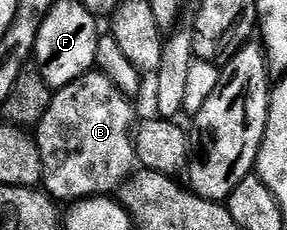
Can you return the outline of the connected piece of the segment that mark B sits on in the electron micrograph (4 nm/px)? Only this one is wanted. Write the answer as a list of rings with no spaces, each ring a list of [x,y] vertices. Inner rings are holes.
[[[101,71],[84,73],[51,96],[48,111],[36,126],[36,140],[42,160],[42,185],[55,202],[85,201],[87,197],[110,195],[115,192],[113,189],[123,188],[121,185],[133,175],[134,167],[136,169],[139,164],[134,146],[134,104],[109,74]]]

